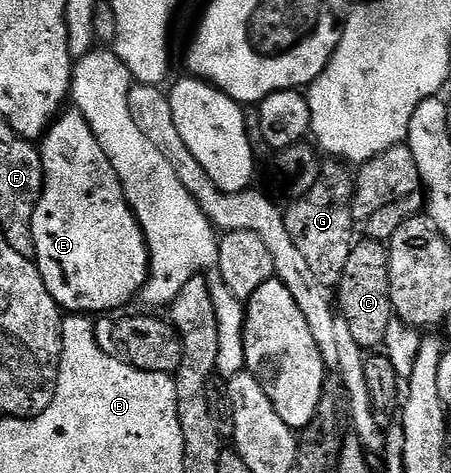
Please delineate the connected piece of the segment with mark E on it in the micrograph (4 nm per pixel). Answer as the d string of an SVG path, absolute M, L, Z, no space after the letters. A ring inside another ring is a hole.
M78 111L70 112L62 112L53 124L45 130L44 137L40 138L39 141L41 162L45 168L45 187L41 191L41 198L35 207L35 215L33 216L33 238L37 248L35 264L43 283L47 287L47 291L55 299L55 303L61 306L62 310L73 315L94 315L93 313L97 313L96 315L109 315L114 311L124 310L121 308L132 297L136 298L144 289L145 282L149 280L149 244L145 242L141 224L137 222L137 216L133 214L129 200L126 199L123 187L115 175L115 167L111 167L99 139L95 137L95 132L88 126L87 119L84 118L83 114Z

